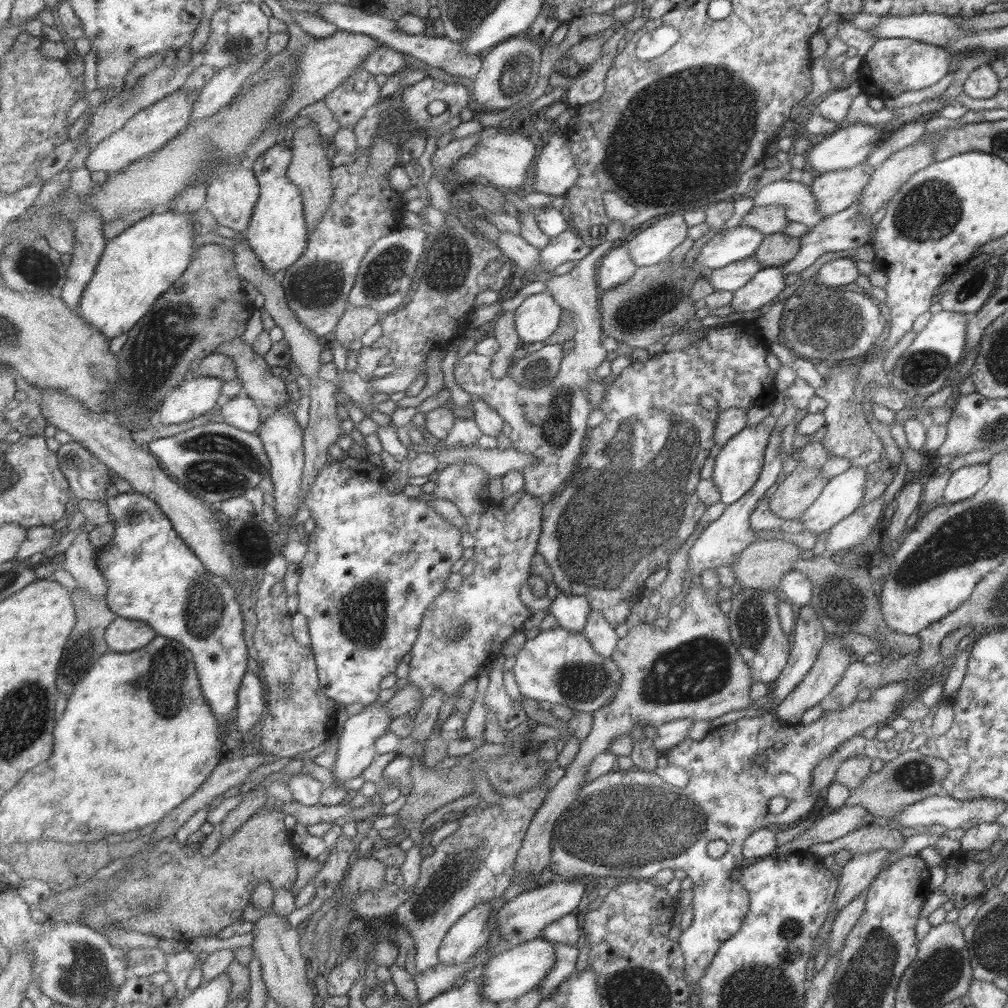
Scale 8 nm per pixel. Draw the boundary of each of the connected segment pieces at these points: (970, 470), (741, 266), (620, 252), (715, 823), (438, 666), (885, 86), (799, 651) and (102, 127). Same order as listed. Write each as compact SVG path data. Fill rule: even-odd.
M987 463L963 466L951 472L942 494L941 503L954 503L969 498L987 483L988 477Z
M748 256L731 264L709 270L706 275L715 291L730 290L735 292L751 280L752 276L762 267L762 264L759 264L755 257Z
M625 244L609 249L597 263L596 283L601 292L615 288L635 272L636 264L631 260Z
M902 681L890 682L878 686L876 689L870 692L870 697L864 701L855 699L853 702L850 702L843 708L822 713L818 718L816 718L816 721L813 721L813 724L805 725L799 722L799 730L795 730L795 724L785 725L783 730L781 730L781 728L777 728L777 730L773 730L773 728L771 728L771 730L767 730L767 748L765 748L765 750L767 750L767 754L763 754L763 738L765 738L765 724L767 724L768 717L767 714L761 715L761 717L753 718L742 717L734 722L720 725L714 729L708 729L706 735L698 741L690 739L687 736L679 744L676 744L664 754L668 764L680 766L685 772L688 772L688 781L683 788L667 785L666 782L663 782L661 779L659 779L654 772L645 772L635 769L634 767L631 767L627 770L619 770L618 768L615 768L613 771L606 772L592 781L585 782L579 789L579 793L577 793L577 797L575 797L573 803L571 803L571 805L569 805L569 807L563 811L561 817L558 817L557 821L555 821L553 831L551 831L551 856L549 856L548 868L553 874L560 875L567 880L573 880L582 876L598 876L600 878L620 877L622 881L639 879L649 880L653 875L659 872L659 870L663 870L665 868L670 869L671 871L676 869L683 871L685 875L691 879L691 882L693 882L693 886L691 888L693 889L691 903L693 919L689 927L682 930L681 936L679 936L677 943L679 944L681 953L684 957L684 979L688 983L689 988L689 982L699 980L701 976L705 974L707 967L710 965L711 959L715 957L715 951L719 949L721 943L739 931L743 917L747 914L749 908L749 895L747 894L747 891L743 889L736 881L732 882L730 880L730 872L735 868L739 868L740 862L744 859L742 855L744 841L753 832L756 832L761 828L766 828L768 824L775 824L776 826L792 826L797 824L802 816L805 816L809 813L817 798L816 796L811 796L811 794L809 794L812 785L811 770L815 768L815 765L819 764L820 760L823 760L830 754L833 754L834 750L838 748L842 742L845 742L848 738L853 738L854 736L861 734L865 728L869 728L869 726L883 726L887 718L893 718L893 716L895 716L895 712L897 712L897 708L900 707L902 700L907 700L907 698L910 698L911 693L912 689L909 683ZM755 755L763 755L766 758L766 762L764 762L764 764L753 764L752 758ZM777 796L786 799L787 806L783 812L781 812L781 814L769 814L767 809L768 801L769 799Z
M457 462L457 464L449 464L438 473L435 480L437 487L431 492L434 498L442 498L455 504L465 519L464 529L475 539L475 543L471 547L474 549L471 559L475 560L477 565L467 577L462 578L456 591L447 589L434 598L427 605L427 609L421 617L418 635L410 650L411 658L408 664L410 667L407 676L408 684L418 686L422 692L422 698L420 698L416 710L422 700L434 690L443 689L444 701L446 701L466 680L475 676L475 671L479 666L489 665L489 662L501 653L501 647L507 638L521 631L523 622L533 615L525 607L525 604L520 602L519 588L524 585L530 575L529 564L531 562L529 560L536 553L544 503L538 497L524 493L508 513L491 514L485 508L485 504L481 504L481 501L477 500L477 494L482 488L487 488L489 480L489 476L479 466Z
M905 37L877 38L860 62L857 81L863 94L883 101L902 92L921 90L935 84L949 72L950 62L949 50L935 45Z
M809 605L801 607L791 630L788 659L773 681L773 694L779 702L801 682L813 666L818 650L825 642L826 633L813 608Z
M204 48L197 52L190 52L189 58L186 62L182 62L177 58L172 65L163 64L157 67L151 74L146 74L144 79L141 79L132 89L125 88L123 93L115 96L112 100L105 103L101 102L96 110L93 111L93 122L89 126L86 140L97 144L101 140L105 140L108 136L113 135L115 132L123 129L131 117L137 116L140 110L150 107L152 104L159 102L168 94L173 93L184 83L186 76L195 67L202 65Z

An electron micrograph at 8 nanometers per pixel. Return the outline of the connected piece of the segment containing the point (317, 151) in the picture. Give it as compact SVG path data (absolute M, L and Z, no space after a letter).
M307 117L307 119L310 120L310 123L305 127L299 129L294 127L293 137L289 145L292 157L289 161L286 175L292 183L295 183L295 186L299 187L308 241L308 236L314 231L315 225L323 218L331 204L332 184L330 183L330 170L332 167L327 164L325 149L321 145L324 139L317 132L317 123L313 118Z

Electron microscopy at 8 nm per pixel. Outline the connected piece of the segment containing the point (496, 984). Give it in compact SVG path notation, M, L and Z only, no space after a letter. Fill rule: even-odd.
M535 938L514 945L511 950L505 950L505 952L490 956L486 960L482 969L484 978L482 997L495 1004L499 1000L515 1000L532 988L537 987L554 964L555 948L550 941Z

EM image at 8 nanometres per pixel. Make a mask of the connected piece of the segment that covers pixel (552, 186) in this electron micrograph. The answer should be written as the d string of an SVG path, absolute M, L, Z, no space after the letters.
M552 130L535 160L533 190L553 197L562 196L574 185L578 174L565 132Z

